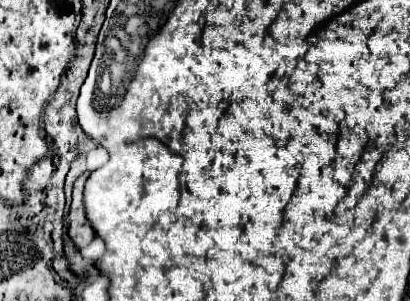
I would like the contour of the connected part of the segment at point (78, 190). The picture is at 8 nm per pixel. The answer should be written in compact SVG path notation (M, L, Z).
M90 170L80 174L78 180L74 182L72 206L70 206L70 216L68 216L68 222L70 222L68 234L70 234L70 238L72 238L72 242L76 244L78 250L86 248L96 238L96 232L86 218L86 208L84 208L84 202L82 202L82 190L84 190L84 182L86 182L88 176L90 176Z

